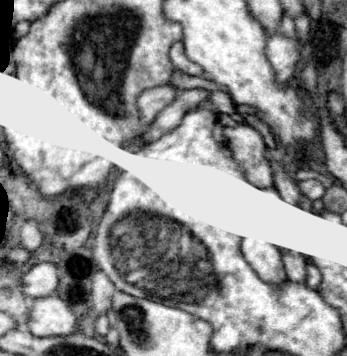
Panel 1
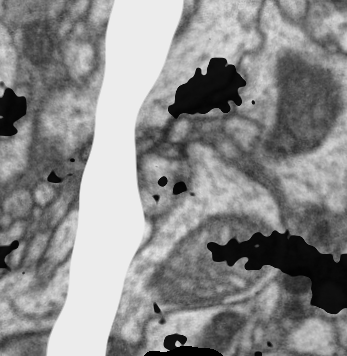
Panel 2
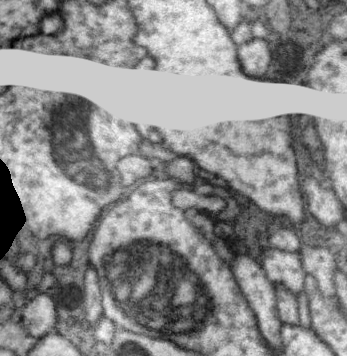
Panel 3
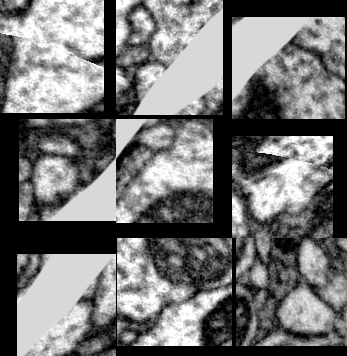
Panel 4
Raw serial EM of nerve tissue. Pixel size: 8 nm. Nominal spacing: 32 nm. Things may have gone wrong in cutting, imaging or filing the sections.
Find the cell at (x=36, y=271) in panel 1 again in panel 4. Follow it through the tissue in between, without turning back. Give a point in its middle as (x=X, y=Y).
(x=312, y=261)

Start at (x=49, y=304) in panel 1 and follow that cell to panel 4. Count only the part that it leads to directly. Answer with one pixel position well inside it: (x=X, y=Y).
(x=304, y=312)

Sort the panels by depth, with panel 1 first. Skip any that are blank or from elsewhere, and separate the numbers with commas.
1, 2, 3, 4

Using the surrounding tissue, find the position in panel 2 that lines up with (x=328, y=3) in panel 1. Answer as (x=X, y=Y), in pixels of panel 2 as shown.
(x=40, y=6)

